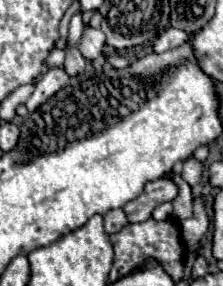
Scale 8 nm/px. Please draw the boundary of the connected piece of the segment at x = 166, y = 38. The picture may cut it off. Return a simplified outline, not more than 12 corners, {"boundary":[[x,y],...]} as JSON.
{"boundary":[[164,29],[154,41],[154,53],[164,53],[188,41],[186,31]]}

